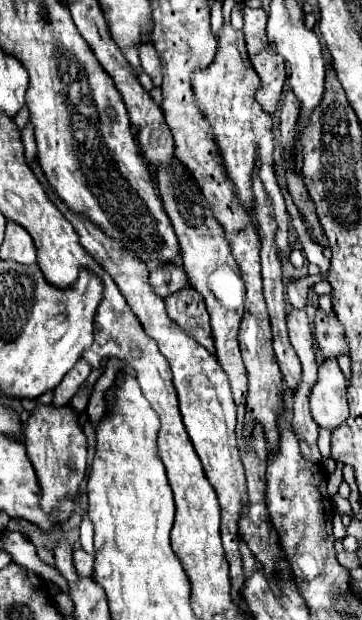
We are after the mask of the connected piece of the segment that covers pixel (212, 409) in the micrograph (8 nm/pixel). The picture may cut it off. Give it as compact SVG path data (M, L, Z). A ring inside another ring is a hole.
M37 162L33 164L33 172L45 186L49 198L57 204L57 208L65 214L65 218L75 226L75 230L81 238L81 246L103 266L105 272L111 274L113 280L117 278L117 288L125 296L133 314L139 318L147 336L151 336L157 342L159 352L169 362L169 368L173 374L173 384L175 384L179 406L181 406L183 424L187 424L189 438L195 446L199 460L203 462L203 470L205 470L211 486L215 488L219 504L221 504L221 536L223 536L223 548L225 548L225 554L227 554L227 560L231 566L231 594L235 600L241 602L239 588L243 586L243 570L241 570L241 554L239 554L239 544L237 544L237 530L239 530L237 522L239 522L239 512L243 510L243 502L247 500L247 488L245 488L245 470L241 464L237 438L235 438L237 414L235 414L235 402L231 396L231 386L229 386L227 374L223 372L221 364L215 360L213 354L209 354L193 338L183 334L175 326L175 322L167 316L165 302L151 292L151 286L147 282L147 276L149 276L147 266L141 260L137 260L133 254L123 252L123 248L117 242L109 240L99 228L95 228L95 224L89 224L87 218L69 212L65 208L65 204L49 190L47 180Z

